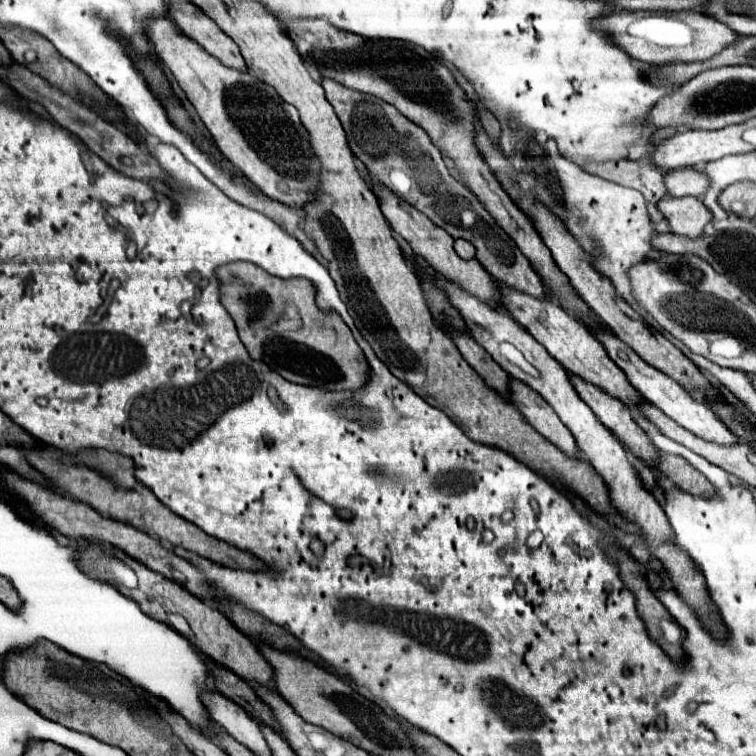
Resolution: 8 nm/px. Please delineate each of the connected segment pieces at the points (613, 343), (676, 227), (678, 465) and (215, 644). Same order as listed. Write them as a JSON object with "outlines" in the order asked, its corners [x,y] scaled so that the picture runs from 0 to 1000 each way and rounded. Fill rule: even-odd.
{"outlines":[[[[790,429],[790,431],[787,431],[787,442],[790,442],[790,447],[795,450],[795,455],[800,458],[806,474],[829,495],[832,505],[835,505],[864,537],[869,537],[869,540],[872,540],[874,545],[880,545],[888,556],[893,556],[896,561],[901,561],[903,566],[909,566],[911,571],[922,574],[925,579],[930,579],[930,582],[935,582],[935,585],[951,585],[951,587],[956,587],[956,590],[972,590],[972,585],[975,585],[978,579],[972,579],[972,574],[967,574],[967,569],[962,566],[962,561],[959,561],[954,553],[948,553],[948,550],[943,548],[943,542],[940,542],[933,532],[922,529],[917,521],[911,521],[909,516],[903,516],[903,513],[901,513],[890,500],[885,500],[882,495],[877,495],[877,492],[872,492],[869,487],[864,487],[864,484],[858,484],[856,479],[851,479],[827,452],[821,452],[816,444],[811,444],[808,437],[806,437],[800,429]]],[[[880,259],[874,267],[869,269],[869,275],[882,288],[888,307],[909,315],[927,312],[933,296],[940,291],[940,280],[933,275],[933,270],[917,259],[909,259],[909,262]],[[917,288],[925,294],[911,294]]],[[[874,598],[874,614],[872,622],[877,624],[880,632],[885,632],[893,643],[898,643],[901,648],[917,653],[917,656],[940,656],[943,653],[943,643],[935,638],[935,632],[922,624],[906,606],[901,603],[890,603],[890,601],[880,601]]],[[[147,722],[147,725],[149,725],[149,730],[152,730],[157,738],[168,741],[168,746],[179,754],[179,759],[181,759],[181,765],[184,765],[184,775],[176,778],[176,780],[173,780],[173,778],[165,778],[165,775],[155,775],[155,780],[157,780],[163,788],[179,794],[192,812],[197,812],[197,815],[205,817],[208,823],[218,823],[221,828],[226,828],[224,812],[239,812],[239,815],[247,820],[250,831],[253,831],[253,839],[247,839],[245,844],[247,844],[261,860],[266,860],[269,865],[279,868],[284,876],[295,878],[298,884],[303,884],[303,886],[311,889],[313,894],[319,894],[321,899],[340,899],[340,902],[348,905],[348,907],[361,907],[358,881],[356,881],[353,873],[343,865],[343,860],[332,852],[332,847],[329,847],[321,836],[311,833],[311,828],[306,828],[306,823],[303,823],[303,817],[300,817],[298,812],[292,812],[287,804],[276,802],[276,799],[269,796],[266,791],[255,788],[253,783],[247,783],[245,778],[239,778],[234,770],[226,770],[224,765],[216,765],[213,759],[205,759],[202,754],[194,754],[187,743],[179,743],[173,735],[163,733],[160,728],[152,728],[152,722]]]]}

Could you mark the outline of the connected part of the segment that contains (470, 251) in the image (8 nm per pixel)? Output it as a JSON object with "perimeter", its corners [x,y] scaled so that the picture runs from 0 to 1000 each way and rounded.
{"perimeter":[[[612,315],[602,317],[602,333],[604,333],[610,341],[615,341],[615,344],[628,341],[628,325],[623,325],[623,320],[618,320],[618,317],[612,317]]]}

